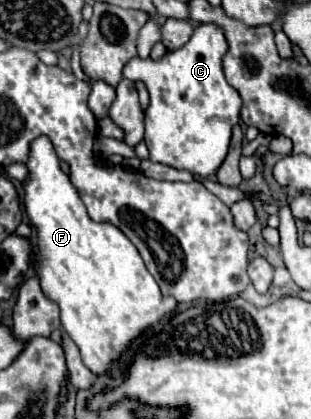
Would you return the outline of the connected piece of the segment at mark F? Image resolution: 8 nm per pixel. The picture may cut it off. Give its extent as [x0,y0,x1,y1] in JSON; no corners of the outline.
[24,135,178,375]

